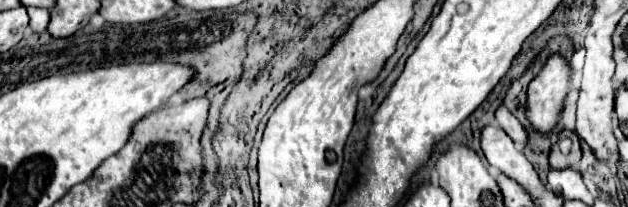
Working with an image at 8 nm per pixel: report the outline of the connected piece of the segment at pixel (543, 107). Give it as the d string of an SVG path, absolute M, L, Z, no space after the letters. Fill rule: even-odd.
M553 56L529 84L529 120L539 132L551 132L557 128L563 102L573 88L573 70L563 58Z

